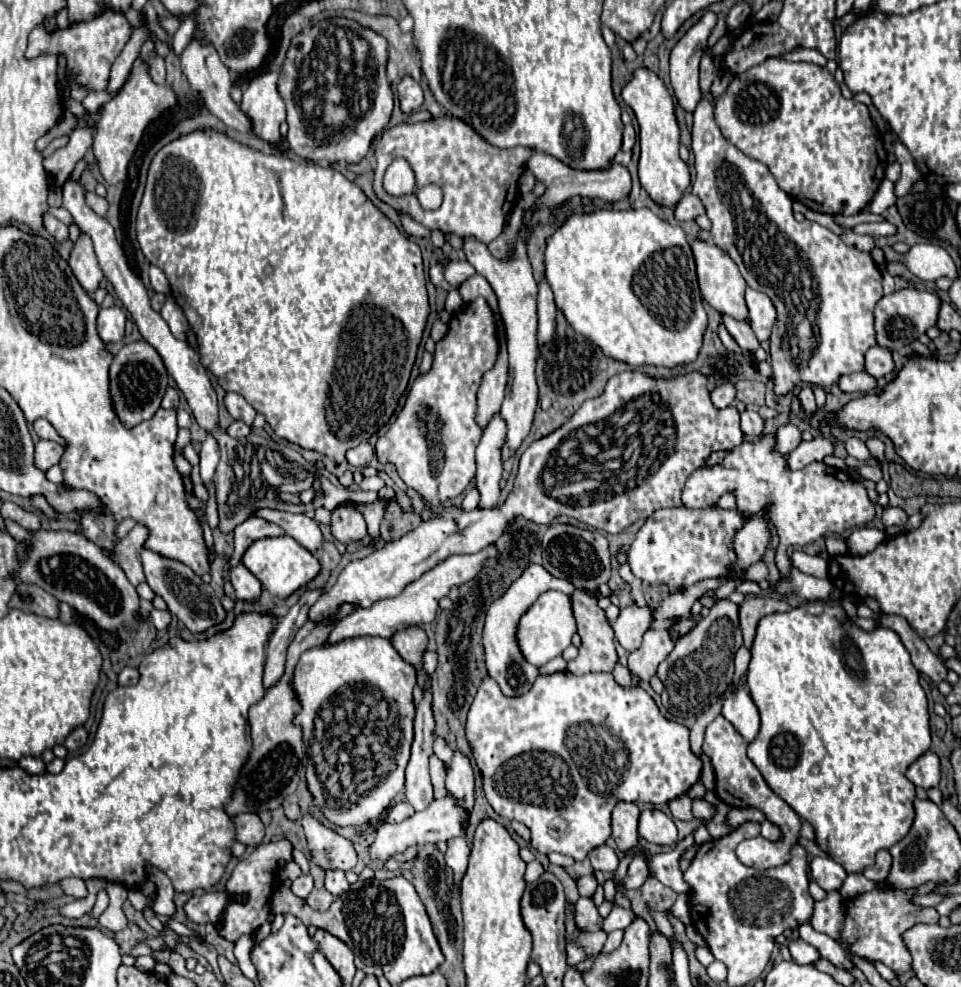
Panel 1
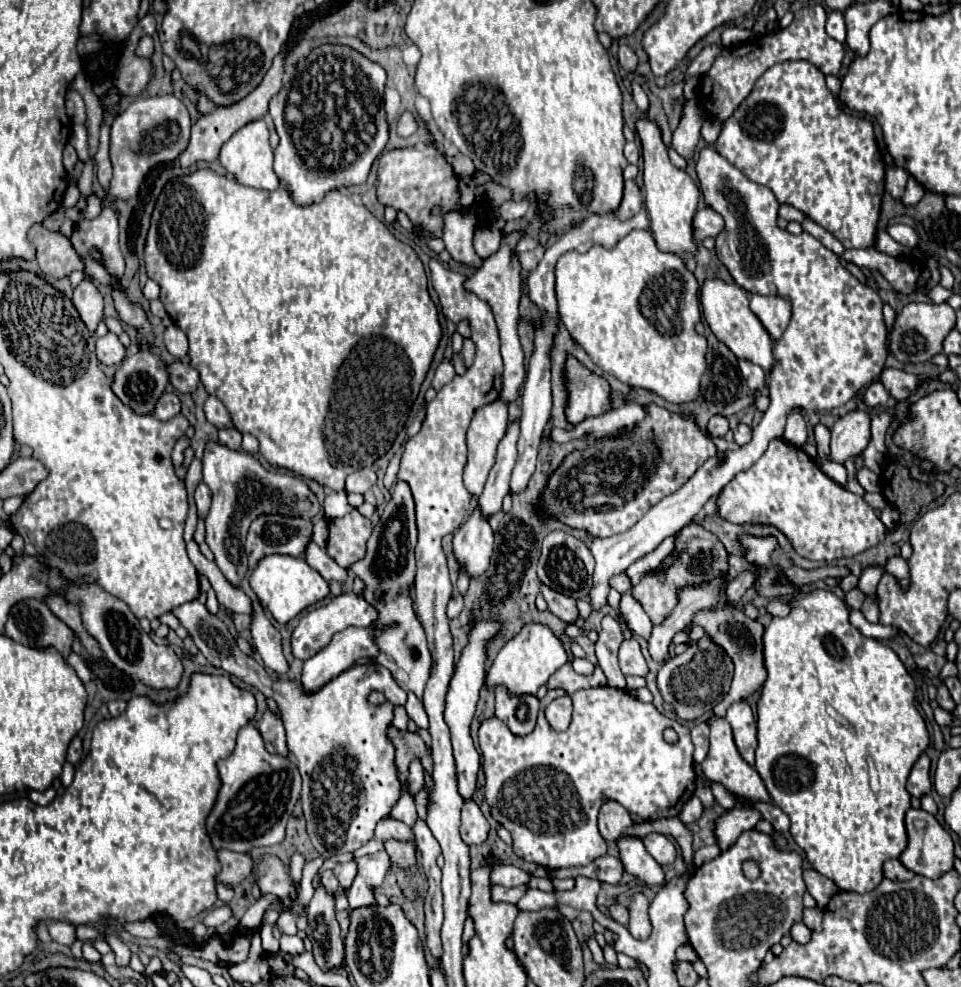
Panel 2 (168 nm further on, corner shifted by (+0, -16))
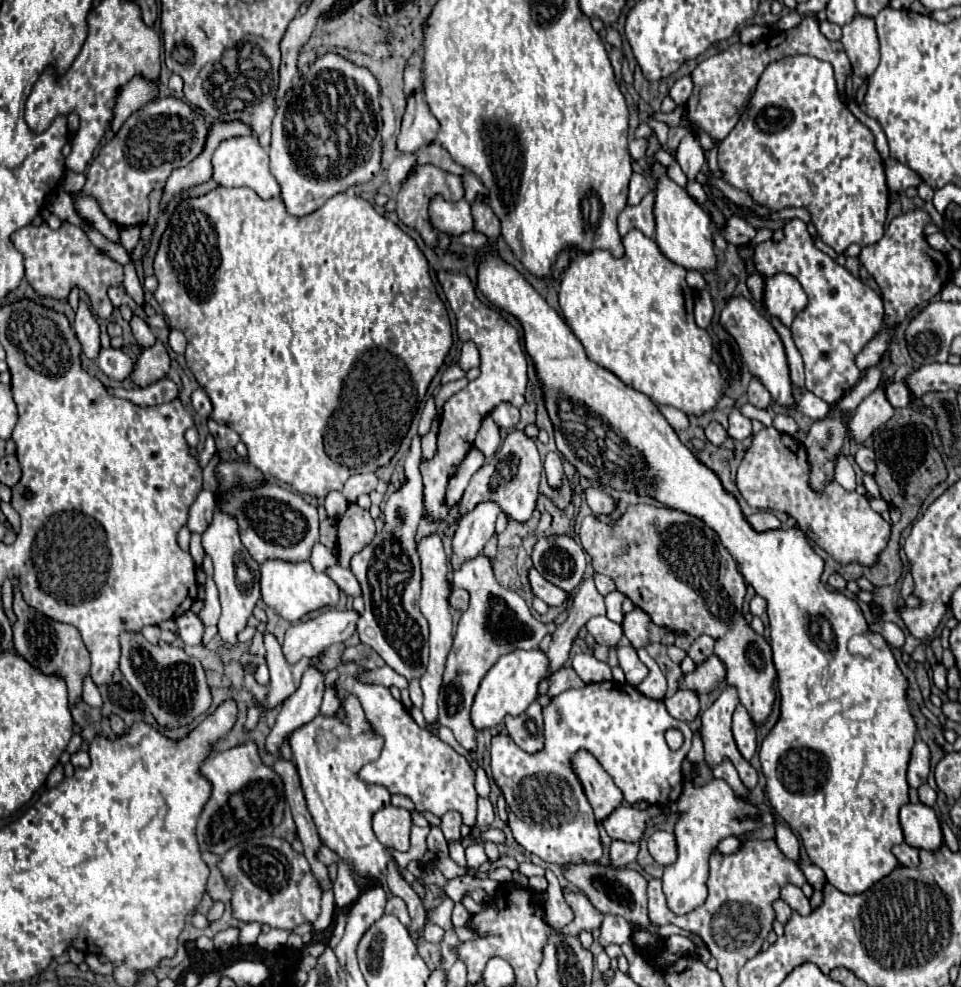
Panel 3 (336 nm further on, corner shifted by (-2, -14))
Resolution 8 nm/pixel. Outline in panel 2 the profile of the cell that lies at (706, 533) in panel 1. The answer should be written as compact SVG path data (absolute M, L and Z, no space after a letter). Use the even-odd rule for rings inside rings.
M624 572L624 574L614 576L614 578L610 580L610 586L614 586L620 594L624 594L624 592L630 592L630 590L632 590L632 582L630 582L630 578L628 578L628 574L626 574L626 572Z

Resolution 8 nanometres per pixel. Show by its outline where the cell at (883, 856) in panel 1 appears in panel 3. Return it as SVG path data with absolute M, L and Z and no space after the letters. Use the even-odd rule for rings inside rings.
M898 844L898 846L894 846L892 852L902 866L910 866L910 868L918 866L918 848L914 848L910 844Z

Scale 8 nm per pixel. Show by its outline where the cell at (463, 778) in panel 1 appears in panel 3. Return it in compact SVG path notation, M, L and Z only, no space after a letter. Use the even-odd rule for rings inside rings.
M484 554L466 562L458 572L454 572L452 586L466 588L470 592L470 608L458 620L454 644L446 660L442 690L438 698L438 722L454 732L462 748L476 750L476 730L470 722L470 706L474 702L480 680L502 654L538 648L540 640L554 632L554 624L536 620L518 592L502 588L494 578L492 562Z

